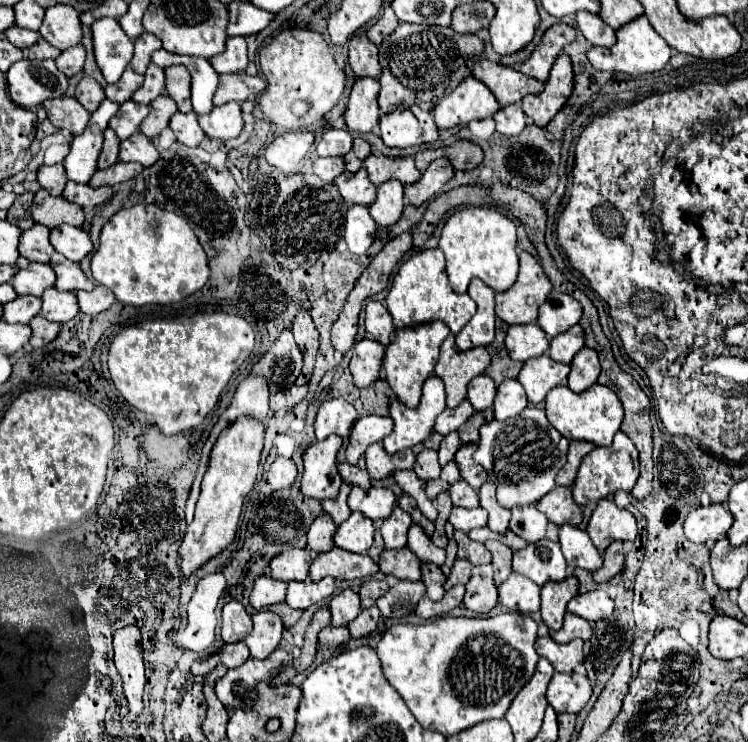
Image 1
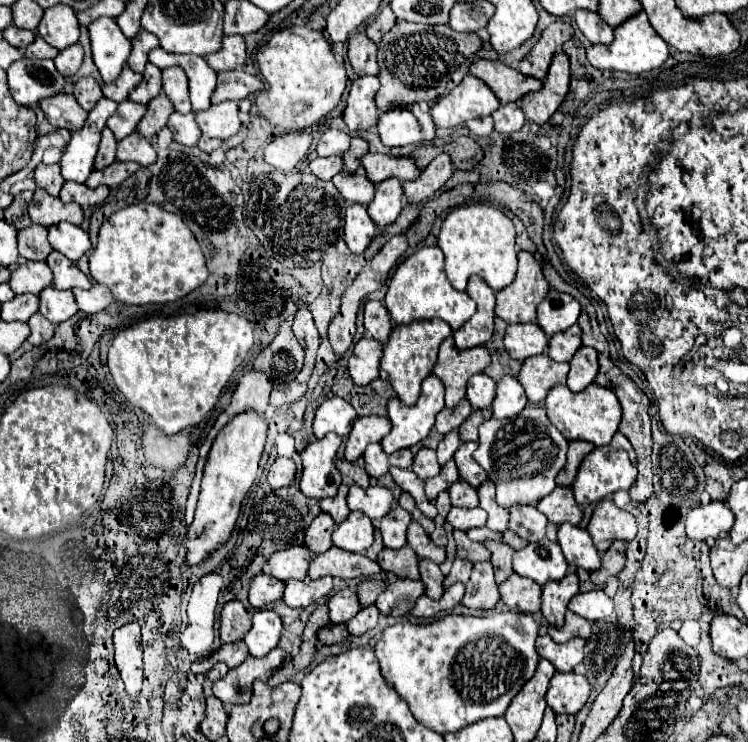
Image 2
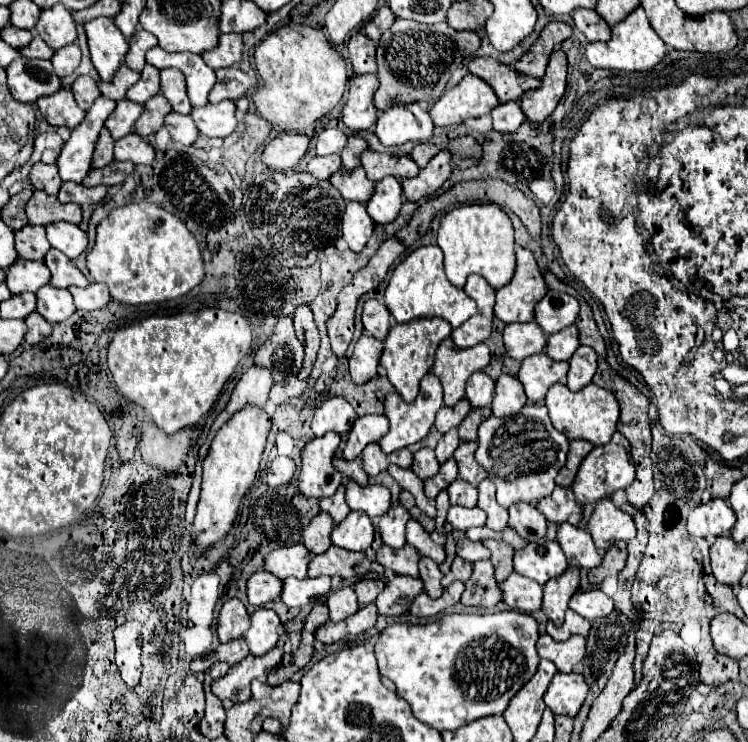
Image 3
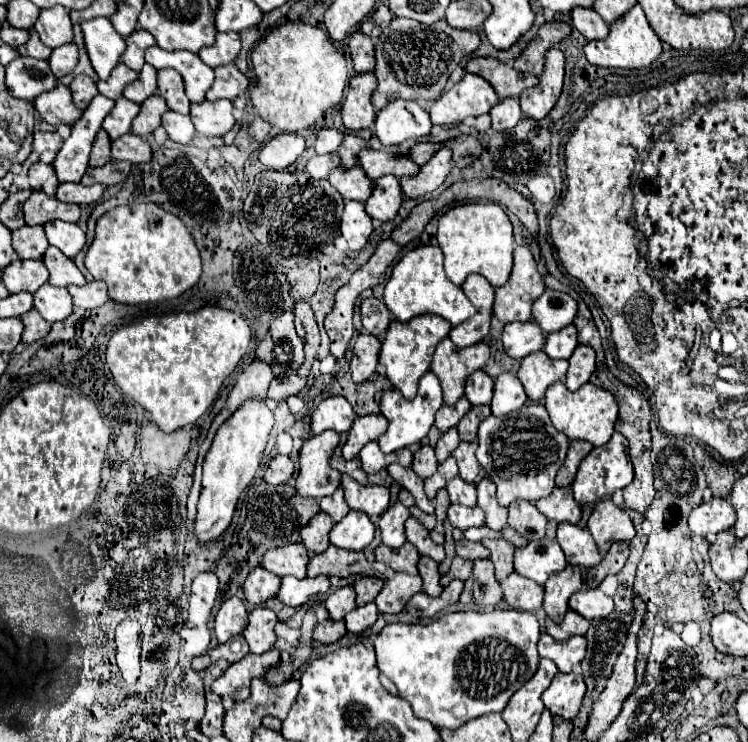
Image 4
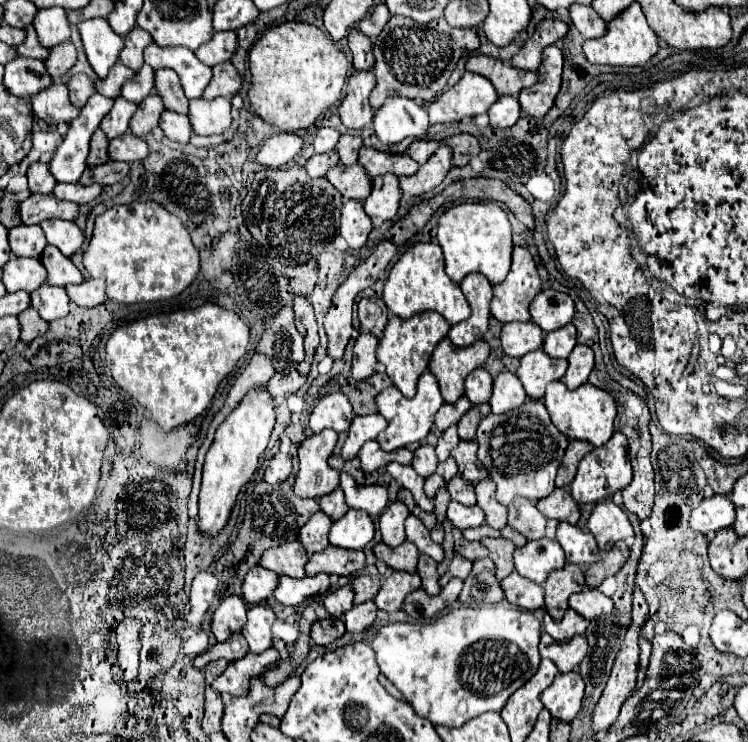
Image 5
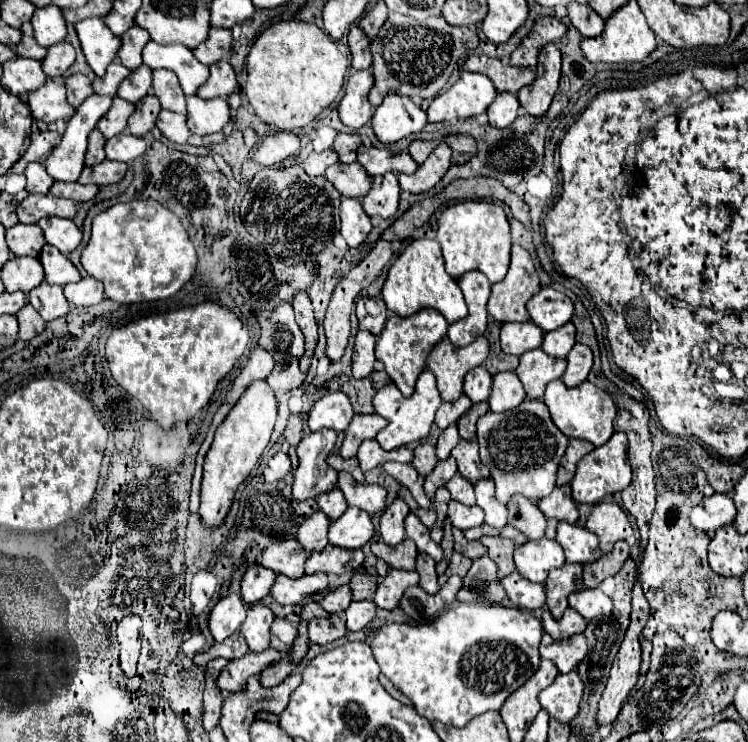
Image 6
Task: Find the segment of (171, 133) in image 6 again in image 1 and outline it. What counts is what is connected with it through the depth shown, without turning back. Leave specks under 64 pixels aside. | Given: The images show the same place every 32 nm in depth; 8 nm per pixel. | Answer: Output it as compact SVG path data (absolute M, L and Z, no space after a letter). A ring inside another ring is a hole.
M176 112L170 120L170 128L174 130L178 142L182 142L184 146L190 146L190 148L200 146L200 142L206 138L204 130L198 124L198 114L196 112L188 112L188 114Z

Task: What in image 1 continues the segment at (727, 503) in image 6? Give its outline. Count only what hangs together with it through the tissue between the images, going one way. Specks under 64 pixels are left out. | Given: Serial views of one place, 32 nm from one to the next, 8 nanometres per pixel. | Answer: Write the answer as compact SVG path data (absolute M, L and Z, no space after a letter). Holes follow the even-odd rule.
M710 504L706 508L696 508L686 516L684 532L694 544L716 542L726 536L732 526L732 514L722 504Z

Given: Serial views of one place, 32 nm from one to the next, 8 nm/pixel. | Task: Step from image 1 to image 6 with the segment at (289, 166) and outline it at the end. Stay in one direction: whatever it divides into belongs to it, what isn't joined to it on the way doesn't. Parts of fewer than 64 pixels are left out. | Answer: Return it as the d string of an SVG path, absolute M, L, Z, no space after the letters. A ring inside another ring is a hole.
M276 132L262 140L258 146L254 160L262 166L276 166L282 164L286 158L296 156L300 150L300 138L292 132Z

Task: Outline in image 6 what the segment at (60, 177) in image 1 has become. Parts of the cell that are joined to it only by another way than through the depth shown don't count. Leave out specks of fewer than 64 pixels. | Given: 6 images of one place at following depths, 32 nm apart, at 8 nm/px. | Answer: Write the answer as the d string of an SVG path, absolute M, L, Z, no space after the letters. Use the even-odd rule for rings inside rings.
M30 162L26 166L26 178L28 178L26 190L30 194L48 194L54 184L54 180L46 174L46 168L42 162Z

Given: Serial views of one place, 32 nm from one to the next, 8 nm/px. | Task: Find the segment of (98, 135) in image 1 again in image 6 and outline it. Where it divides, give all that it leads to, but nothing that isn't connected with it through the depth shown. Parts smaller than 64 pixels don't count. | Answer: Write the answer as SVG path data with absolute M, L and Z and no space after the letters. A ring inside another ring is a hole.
M92 94L76 110L76 116L68 120L68 128L62 142L48 156L46 170L54 180L76 182L84 170L84 152L88 150L88 132L92 132L98 120L112 106L112 98Z

